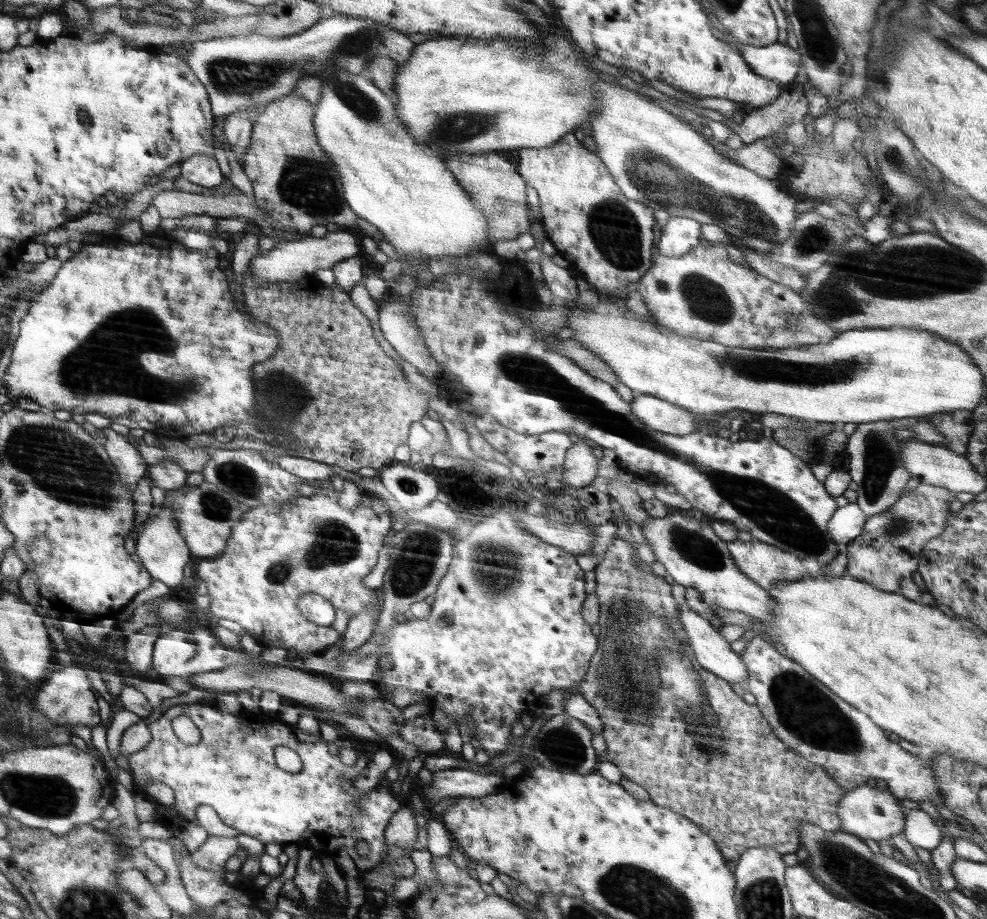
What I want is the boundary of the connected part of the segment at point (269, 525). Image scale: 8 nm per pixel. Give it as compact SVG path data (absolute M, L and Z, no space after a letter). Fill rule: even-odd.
M330 481L316 482L315 487L316 494L302 496L294 500L294 504L258 506L246 511L245 517L233 529L223 558L205 562L198 560L194 565L197 575L208 588L207 595L211 598L209 609L215 617L237 622L266 648L282 646L300 656L306 652L321 653L330 644L338 642L340 634L331 626L322 627L310 622L298 610L298 600L306 593L321 594L344 611L349 619L366 607L375 607L377 596L373 594L374 590L362 586L362 578L366 578L376 566L382 540L390 532L388 512L376 514L367 493L354 510L348 510L338 504L339 494Z

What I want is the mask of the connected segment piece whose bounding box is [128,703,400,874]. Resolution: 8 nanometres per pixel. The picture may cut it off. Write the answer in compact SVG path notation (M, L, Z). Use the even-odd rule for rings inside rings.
M206 703L180 704L170 707L162 713L156 721L147 725L152 735L152 740L144 748L128 756L130 770L133 774L135 792L134 797L140 793L146 793L147 782L164 782L174 790L174 803L170 806L162 806L157 803L157 817L155 822L164 823L166 828L175 832L177 828L186 828L189 823L197 823L195 810L201 804L212 806L218 813L220 820L226 826L236 828L241 833L253 836L264 846L268 843L296 844L300 849L308 848L317 854L322 852L326 856L334 857L340 850L346 850L352 858L360 874L376 868L382 864L387 856L387 844L385 843L386 824L392 816L398 812L400 801L385 787L385 782L380 782L370 792L359 793L353 782L357 774L362 774L368 765L368 758L363 753L357 755L354 766L346 766L338 757L341 748L356 749L357 740L351 738L338 738L332 743L324 741L321 735L306 736L297 725L286 724L279 717L279 712L254 714L244 710L238 714L226 713L226 710L218 708L217 704L208 706ZM187 714L188 718L200 729L201 739L196 745L182 743L172 730L171 722L174 718ZM277 746L292 748L302 760L302 770L296 773L286 772L276 765L274 749ZM342 775L344 781L338 780ZM357 840L363 840L369 844L369 852L360 855L356 851Z

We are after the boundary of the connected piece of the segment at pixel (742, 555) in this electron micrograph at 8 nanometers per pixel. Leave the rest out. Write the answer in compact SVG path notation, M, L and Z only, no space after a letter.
M736 539L728 543L727 546L734 565L764 590L768 591L777 582L800 580L808 575L804 562L800 561L798 557L759 540L753 539L749 542L743 542Z

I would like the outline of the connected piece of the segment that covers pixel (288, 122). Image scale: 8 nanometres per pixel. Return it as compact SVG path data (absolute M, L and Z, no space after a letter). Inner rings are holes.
M296 94L270 101L258 114L250 136L252 144L241 160L244 174L252 182L257 205L276 222L284 226L296 226L293 228L296 232L302 230L304 233L309 233L313 226L326 226L334 222L340 229L354 230L362 236L371 237L380 234L381 232L373 224L360 218L345 201L344 186L337 166L317 142L317 132L313 127L314 116L316 116L315 104Z

